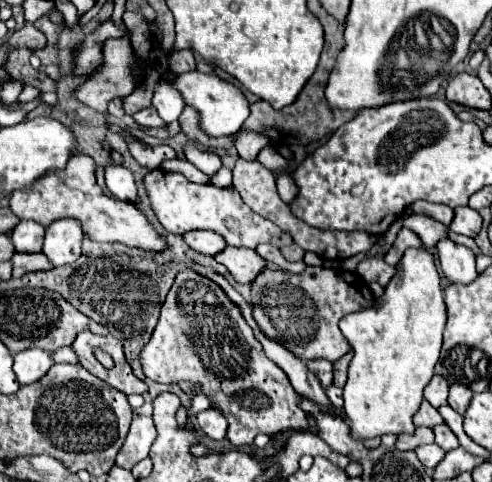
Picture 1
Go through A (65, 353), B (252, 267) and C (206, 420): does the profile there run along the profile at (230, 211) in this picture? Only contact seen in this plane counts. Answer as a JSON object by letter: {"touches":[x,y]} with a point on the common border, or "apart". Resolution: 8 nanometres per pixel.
{"A":"apart","B":{"touches":[242,247]},"C":"apart"}

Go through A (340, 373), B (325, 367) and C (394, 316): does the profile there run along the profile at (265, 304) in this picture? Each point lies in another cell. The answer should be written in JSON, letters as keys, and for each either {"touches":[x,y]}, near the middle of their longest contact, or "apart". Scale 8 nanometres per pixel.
{"A":{"touches":[342,356]},"B":{"touches":[321,358]},"C":{"touches":[347,315]}}

